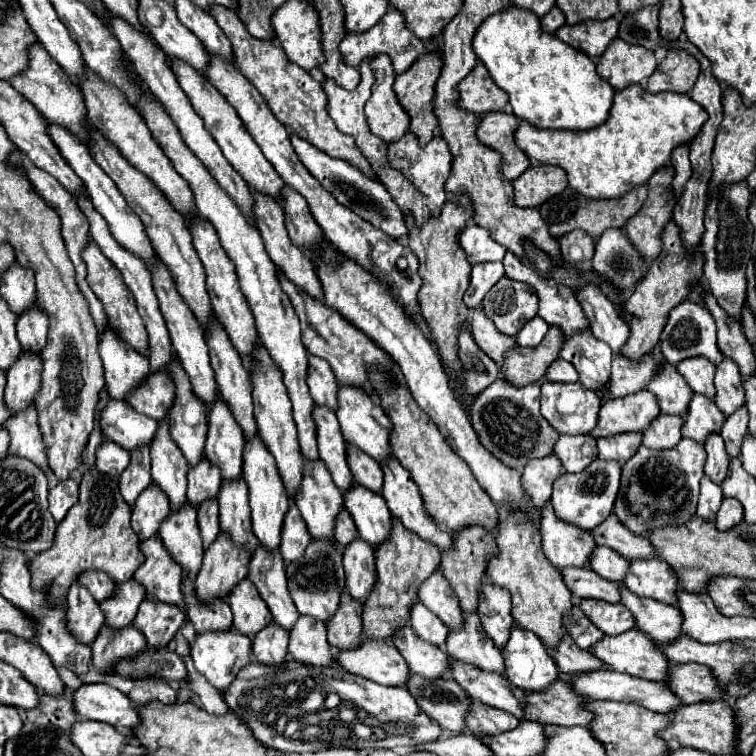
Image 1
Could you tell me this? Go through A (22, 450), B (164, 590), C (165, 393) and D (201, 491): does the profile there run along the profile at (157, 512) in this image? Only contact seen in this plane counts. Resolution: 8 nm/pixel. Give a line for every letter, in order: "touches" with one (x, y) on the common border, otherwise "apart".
A: apart
B: touches (148, 538)
C: apart
D: apart

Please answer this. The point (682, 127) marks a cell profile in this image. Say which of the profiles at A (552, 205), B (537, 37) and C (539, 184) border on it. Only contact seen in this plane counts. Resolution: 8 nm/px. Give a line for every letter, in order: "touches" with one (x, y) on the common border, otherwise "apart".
A: touches (604, 199)
B: touches (576, 130)
C: touches (557, 166)

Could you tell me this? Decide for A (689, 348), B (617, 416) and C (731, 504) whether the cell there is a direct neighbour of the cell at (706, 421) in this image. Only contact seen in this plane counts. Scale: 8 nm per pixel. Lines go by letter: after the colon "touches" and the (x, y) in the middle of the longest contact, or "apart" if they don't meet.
A: apart
B: apart
C: apart

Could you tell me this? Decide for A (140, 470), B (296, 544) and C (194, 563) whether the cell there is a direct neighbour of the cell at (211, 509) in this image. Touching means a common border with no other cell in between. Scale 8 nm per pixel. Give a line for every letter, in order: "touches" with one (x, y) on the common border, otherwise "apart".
A: apart
B: apart
C: touches (198, 529)

